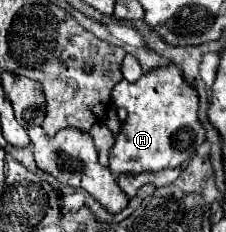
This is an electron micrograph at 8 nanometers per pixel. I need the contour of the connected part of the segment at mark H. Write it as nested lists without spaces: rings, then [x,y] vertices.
[[[165,65],[143,73],[141,79],[135,83],[123,79],[113,91],[113,101],[117,105],[123,105],[129,113],[109,155],[109,169],[115,177],[119,177],[121,173],[129,175],[181,167],[195,155],[195,149],[205,141],[205,129],[197,117],[197,91],[185,79],[183,71],[177,65]]]

